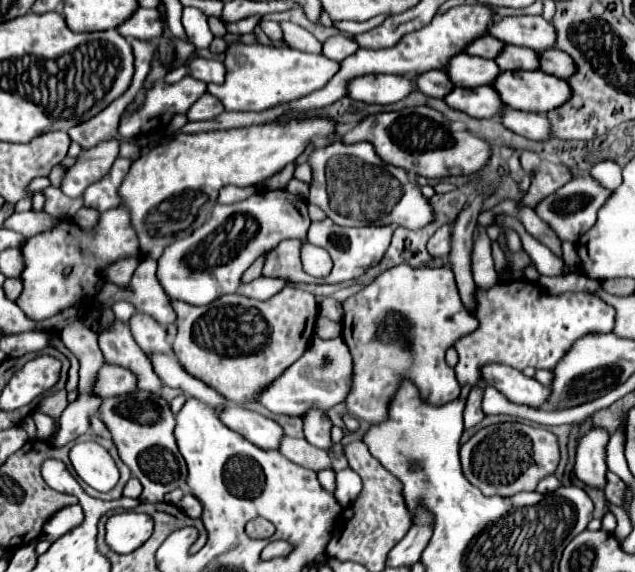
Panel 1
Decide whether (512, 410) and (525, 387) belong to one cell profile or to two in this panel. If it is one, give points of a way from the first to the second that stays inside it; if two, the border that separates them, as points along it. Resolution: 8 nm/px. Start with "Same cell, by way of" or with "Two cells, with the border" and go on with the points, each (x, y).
Two cells, with the border (487, 385), (496, 388), (498, 392), (504, 394), (504, 396), (508, 398), (510, 402), (513, 403)

